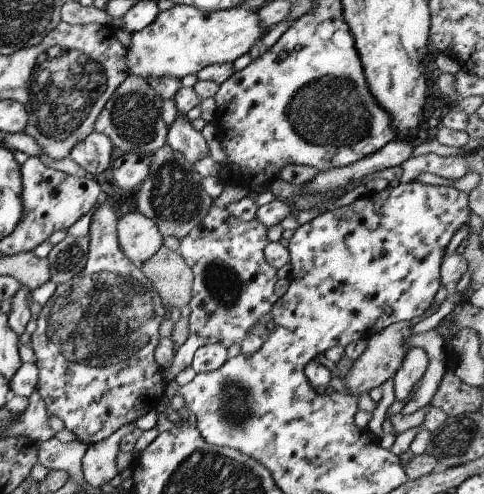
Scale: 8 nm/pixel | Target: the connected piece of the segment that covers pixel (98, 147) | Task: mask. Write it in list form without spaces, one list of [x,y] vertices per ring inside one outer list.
[[[91,131],[81,139],[68,154],[68,157],[93,178],[109,168],[111,162],[112,142],[103,133]]]

